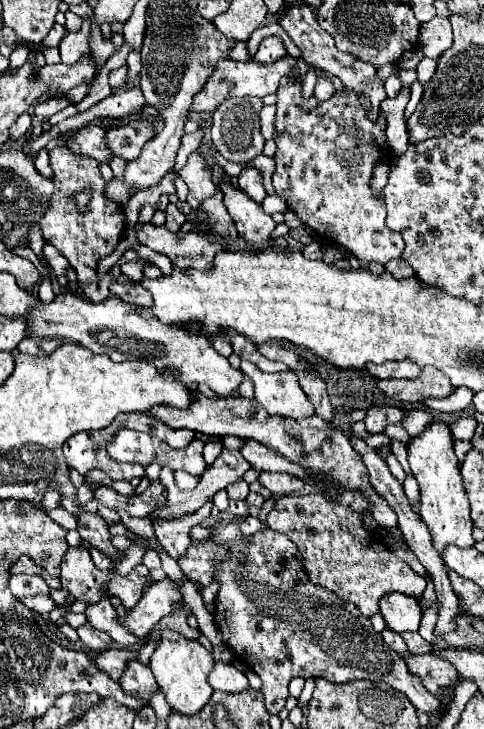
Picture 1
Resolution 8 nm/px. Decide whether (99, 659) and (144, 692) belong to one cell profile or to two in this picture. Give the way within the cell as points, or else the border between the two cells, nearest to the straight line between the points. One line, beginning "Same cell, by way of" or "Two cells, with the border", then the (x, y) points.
Two cells, with the border (119, 681), (121, 675), (124, 673), (124, 668), (126, 667), (128, 660), (138, 659)

